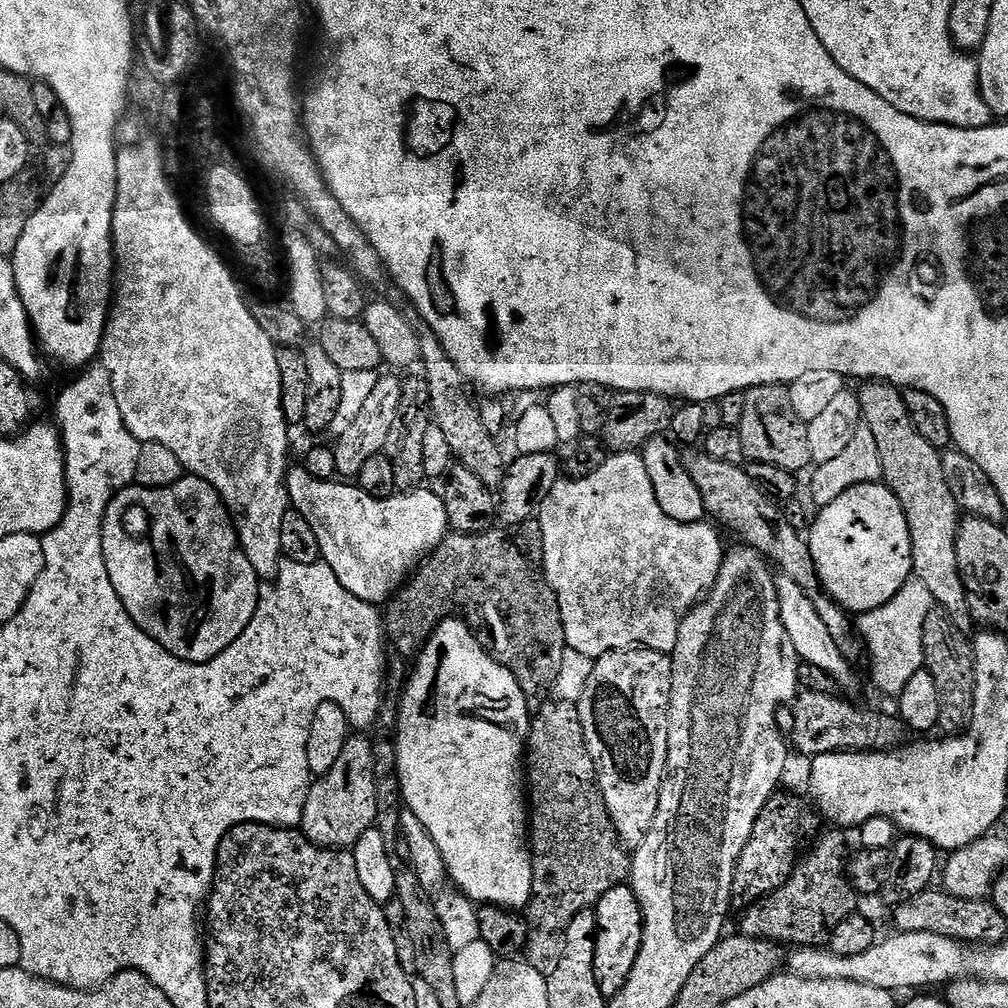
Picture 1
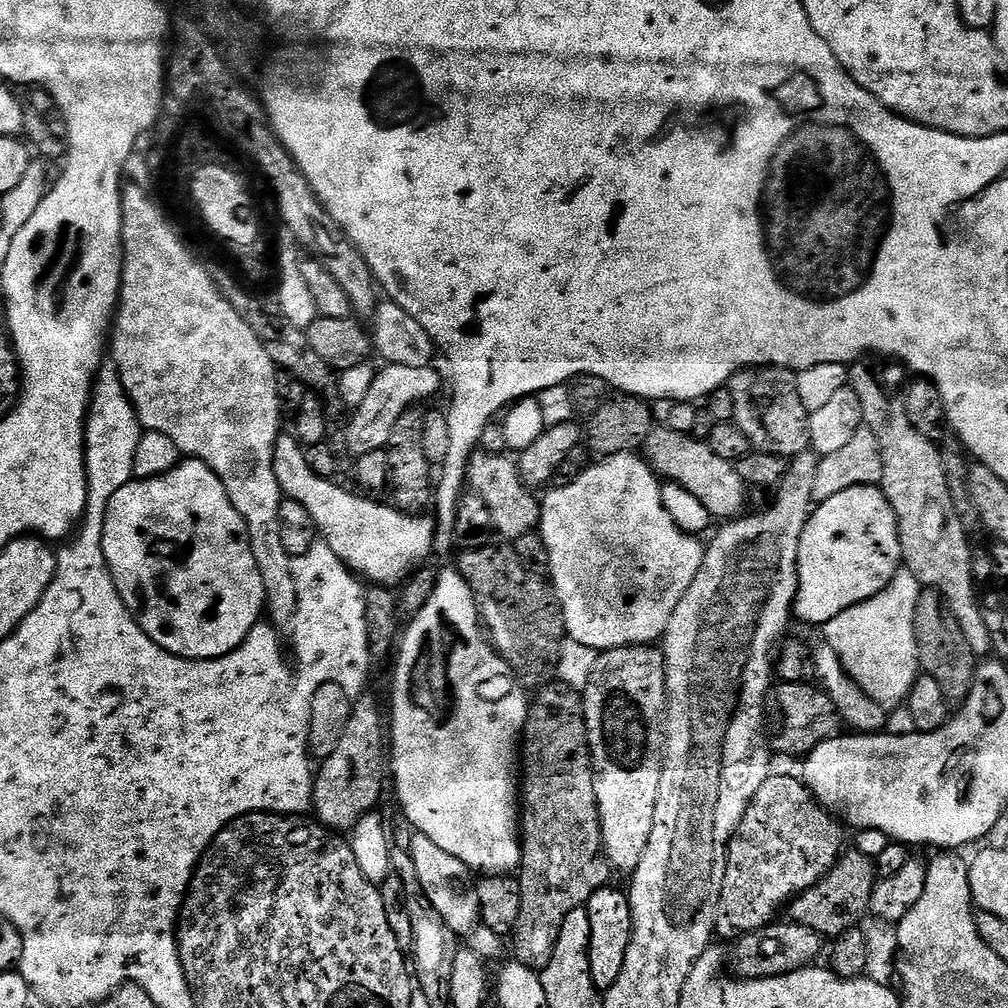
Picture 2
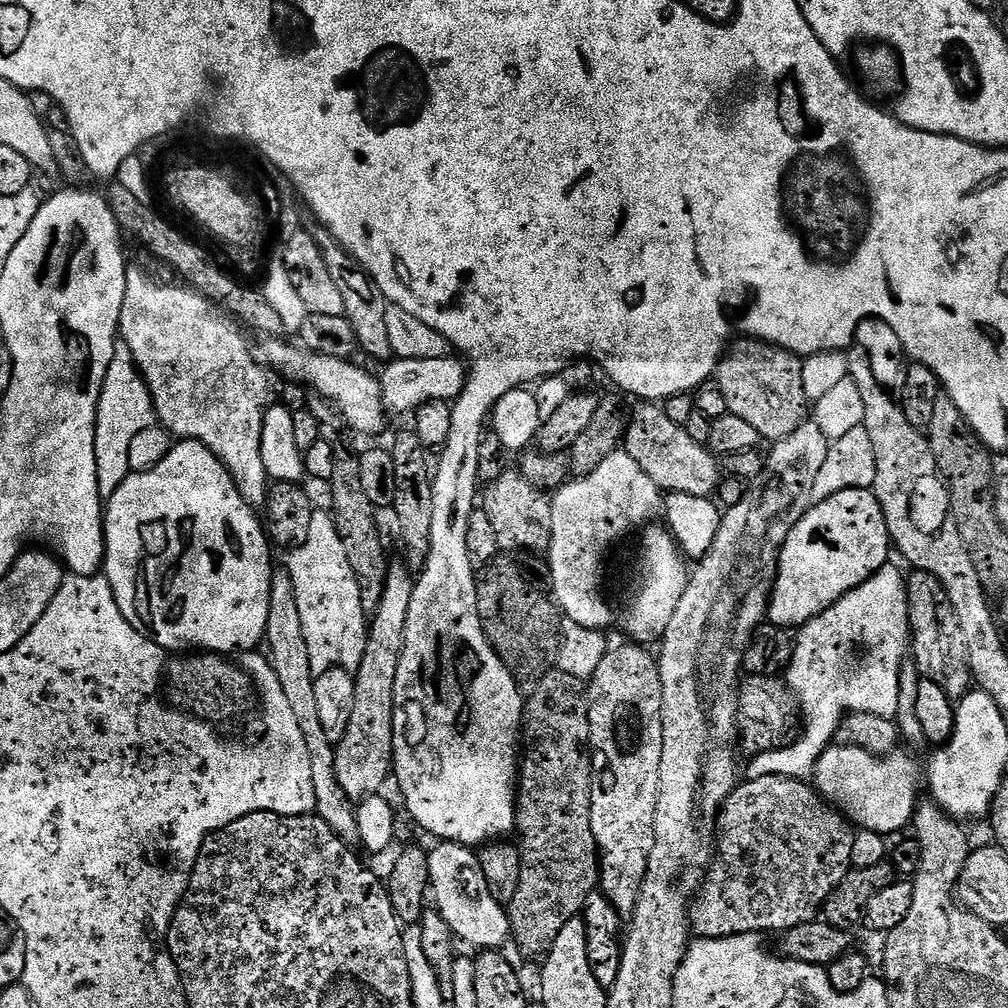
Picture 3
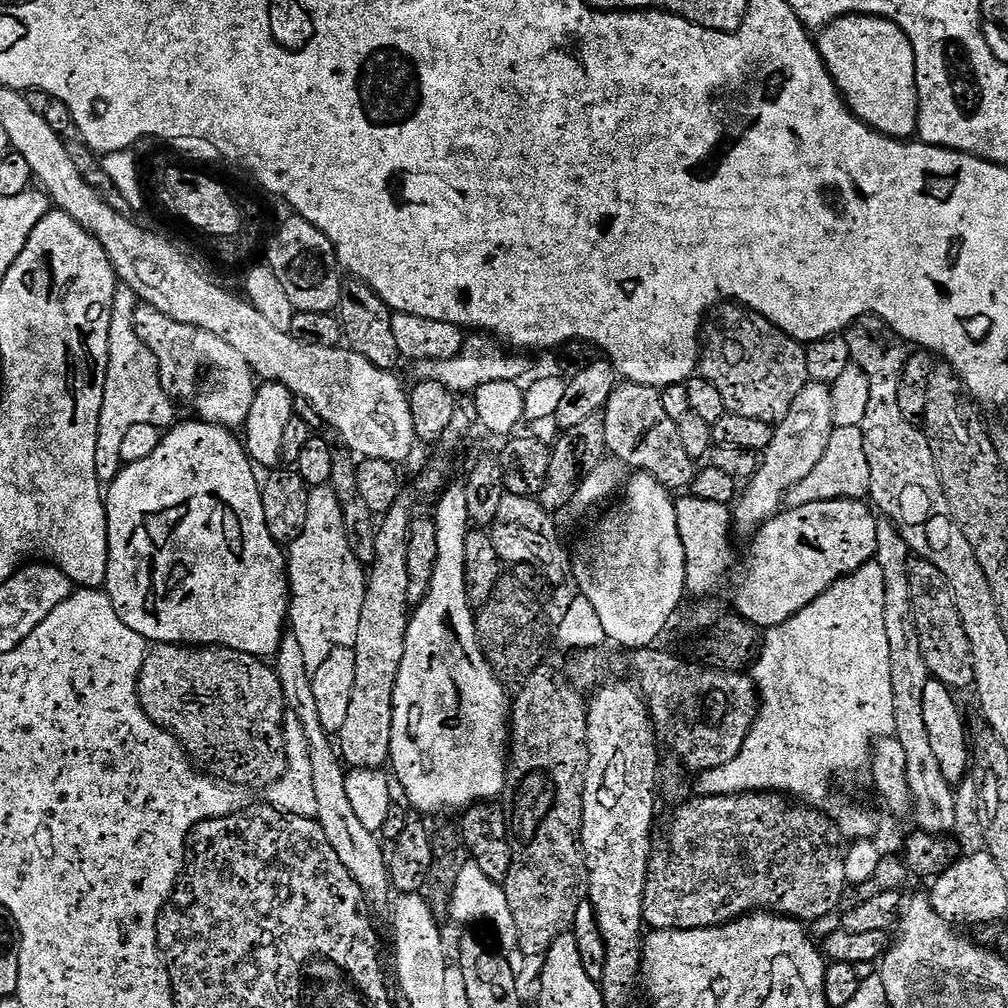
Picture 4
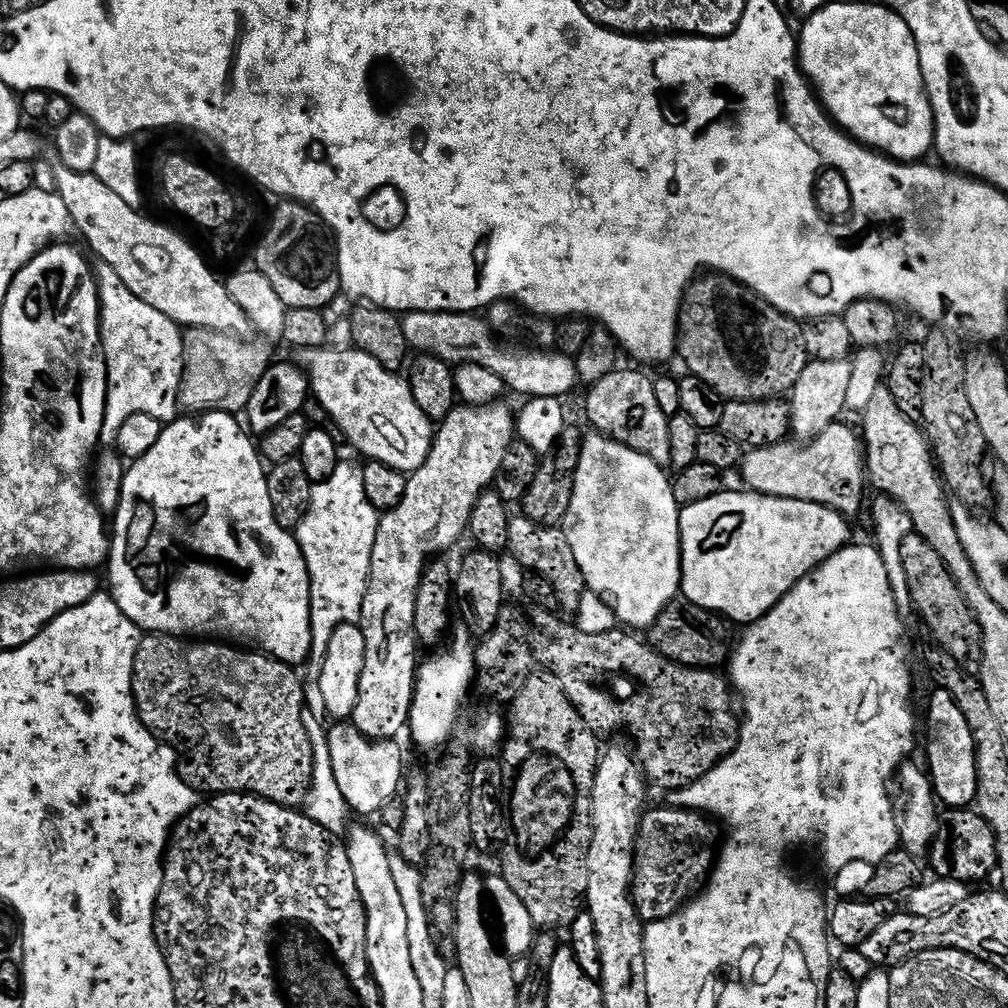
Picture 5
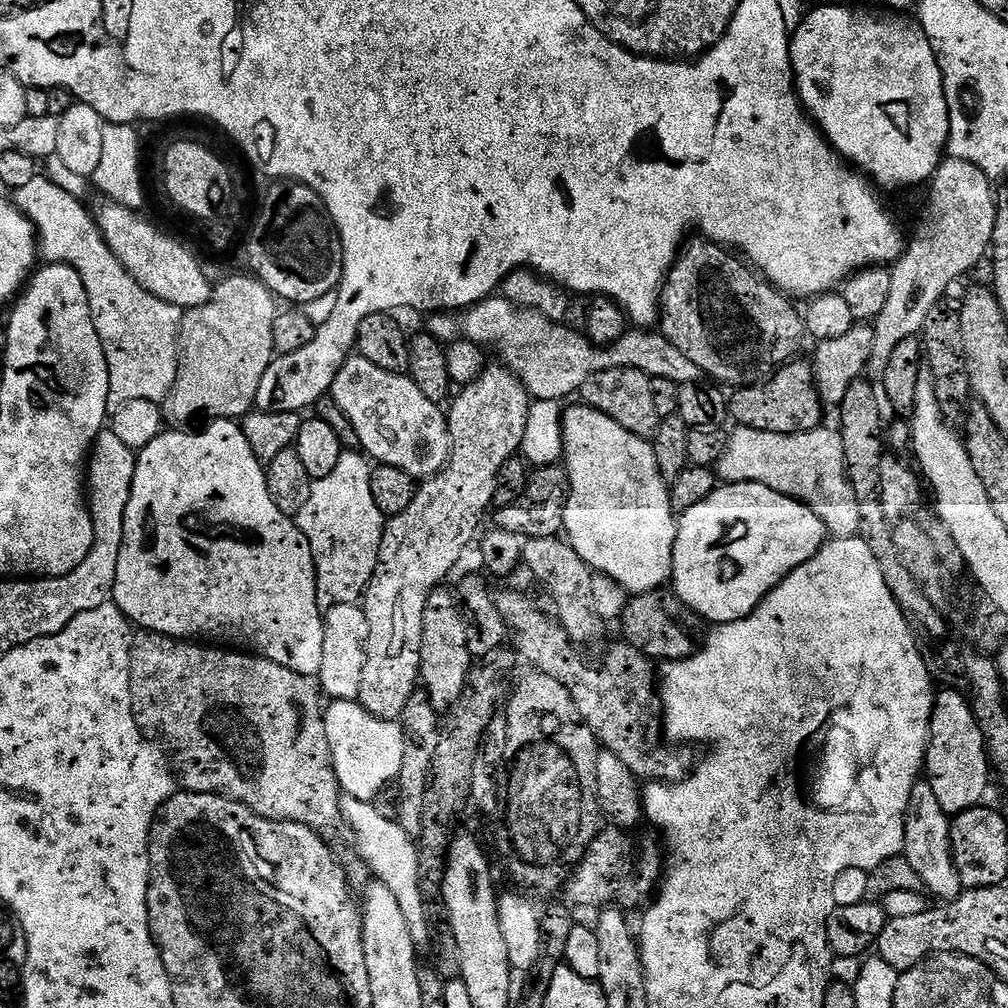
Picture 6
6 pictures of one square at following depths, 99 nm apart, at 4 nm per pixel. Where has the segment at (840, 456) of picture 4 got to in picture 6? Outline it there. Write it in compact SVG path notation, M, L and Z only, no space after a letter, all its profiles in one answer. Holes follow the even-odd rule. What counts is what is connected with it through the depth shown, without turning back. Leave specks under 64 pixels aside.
M739 426L733 427L728 437L728 445L722 458L716 464L714 472L724 484L761 484L770 486L770 490L778 490L778 494L786 494L814 510L818 518L822 518L824 531L829 537L845 540L858 533L858 498L854 494L854 486L848 481L848 467L844 461L842 438L835 427L821 426L809 432L798 434L770 434Z

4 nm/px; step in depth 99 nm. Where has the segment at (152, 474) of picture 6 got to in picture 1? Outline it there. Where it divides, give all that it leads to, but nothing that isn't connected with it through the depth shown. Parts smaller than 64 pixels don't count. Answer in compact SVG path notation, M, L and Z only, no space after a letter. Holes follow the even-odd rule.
M186 474L169 488L129 486L122 489L112 499L106 510L106 518L102 526L102 554L106 562L106 570L110 574L110 582L114 582L114 590L122 602L122 606L126 606L126 614L130 614L132 621L147 636L154 638L154 642L158 642L167 652L186 662L205 664L218 658L218 654L222 654L235 640L242 638L242 630L246 630L246 626L250 626L250 622L254 618L254 610L258 606L262 591L262 577L256 573L254 566L250 566L250 558L246 558L246 554L242 550L240 539L236 533L236 526L232 523L228 509L224 507L220 496L214 490L214 486L210 486L202 478Z

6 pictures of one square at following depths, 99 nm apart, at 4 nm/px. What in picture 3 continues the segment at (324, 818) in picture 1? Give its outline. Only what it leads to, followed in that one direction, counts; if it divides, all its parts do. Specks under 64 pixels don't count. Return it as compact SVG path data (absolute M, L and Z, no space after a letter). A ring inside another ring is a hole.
M393 563L388 569L381 605L368 625L368 641L362 654L362 662L354 670L354 710L350 713L350 726L346 726L344 737L335 745L334 762L338 786L342 786L348 799L353 802L359 802L366 796L377 795L387 780L389 783L394 772L394 682L398 674L398 662L402 658L406 618L410 614L413 587L413 573L409 572L403 563Z

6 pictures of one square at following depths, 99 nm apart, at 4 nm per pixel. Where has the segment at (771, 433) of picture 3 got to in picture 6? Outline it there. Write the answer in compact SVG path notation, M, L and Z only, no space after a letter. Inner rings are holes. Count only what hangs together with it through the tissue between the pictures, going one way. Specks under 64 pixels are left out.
M707 238L695 239L689 239L681 247L671 270L668 271L668 277L664 280L664 287L660 290L660 306L658 309L659 331L675 348L682 350L682 354L686 354L686 358L690 358L690 362L694 362L694 366L698 366L705 377L711 378L717 385L725 386L724 384L732 384L731 387L737 389L761 383L767 380L780 365L788 363L789 360L799 353L796 351L800 348L800 339L805 339L806 336L801 313L799 311L796 313L796 308L792 305L795 303L787 295L782 294L779 288L773 288L767 280L757 275L743 259L740 259L741 261L735 260L732 257L735 255L727 247L714 244Z

